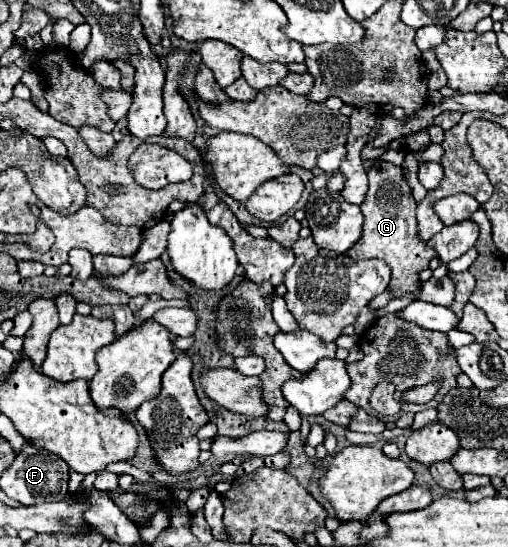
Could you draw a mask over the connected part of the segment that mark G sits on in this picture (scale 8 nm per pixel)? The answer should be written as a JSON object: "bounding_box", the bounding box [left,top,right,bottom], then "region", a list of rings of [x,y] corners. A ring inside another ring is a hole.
{"bounding_box":[347,162,437,298],"region":[[[379,162],[369,172],[369,192],[365,202],[361,204],[361,212],[365,218],[365,226],[361,230],[361,238],[357,246],[347,252],[349,258],[381,258],[385,260],[393,274],[391,274],[391,296],[403,298],[413,294],[419,288],[419,272],[429,266],[431,258],[437,258],[435,250],[429,248],[423,240],[417,238],[417,220],[415,220],[415,200],[411,196],[411,188],[403,178],[401,166]]]}

